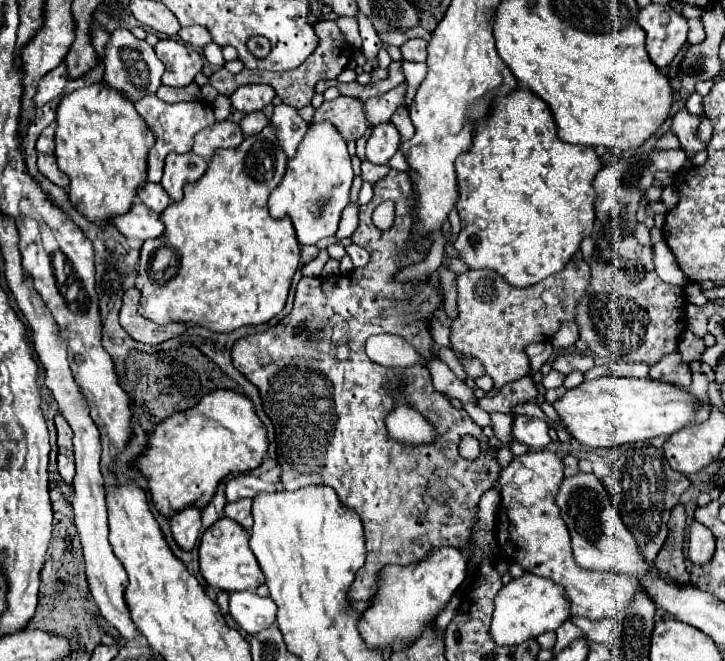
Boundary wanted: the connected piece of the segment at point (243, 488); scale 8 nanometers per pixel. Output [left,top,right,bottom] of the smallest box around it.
[225,474,277,502]

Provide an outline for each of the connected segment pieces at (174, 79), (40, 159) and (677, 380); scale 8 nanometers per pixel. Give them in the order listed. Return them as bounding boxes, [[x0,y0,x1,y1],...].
[[155,40,203,86],[37,154,69,188],[649,352,691,390]]

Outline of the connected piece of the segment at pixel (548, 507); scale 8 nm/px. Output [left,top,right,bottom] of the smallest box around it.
[497,450,635,620]

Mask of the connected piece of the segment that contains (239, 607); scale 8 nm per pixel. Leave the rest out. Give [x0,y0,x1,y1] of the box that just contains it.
[231,590,277,634]

